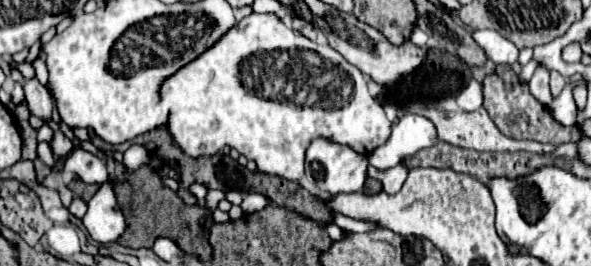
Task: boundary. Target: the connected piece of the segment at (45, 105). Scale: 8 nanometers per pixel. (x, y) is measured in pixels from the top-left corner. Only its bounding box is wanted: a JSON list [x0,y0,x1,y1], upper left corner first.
[24,78,52,120]

